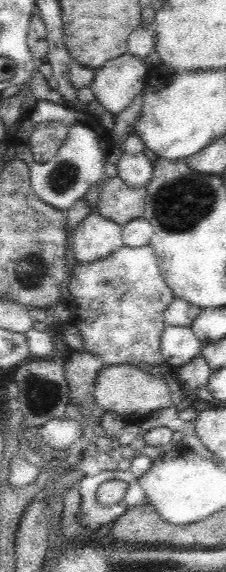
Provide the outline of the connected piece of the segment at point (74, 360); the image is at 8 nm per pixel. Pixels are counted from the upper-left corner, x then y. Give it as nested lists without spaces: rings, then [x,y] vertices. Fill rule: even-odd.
[[[73,350],[71,358],[64,362],[71,399],[77,406],[83,407],[90,402],[97,374],[104,366],[101,357],[86,350]]]

